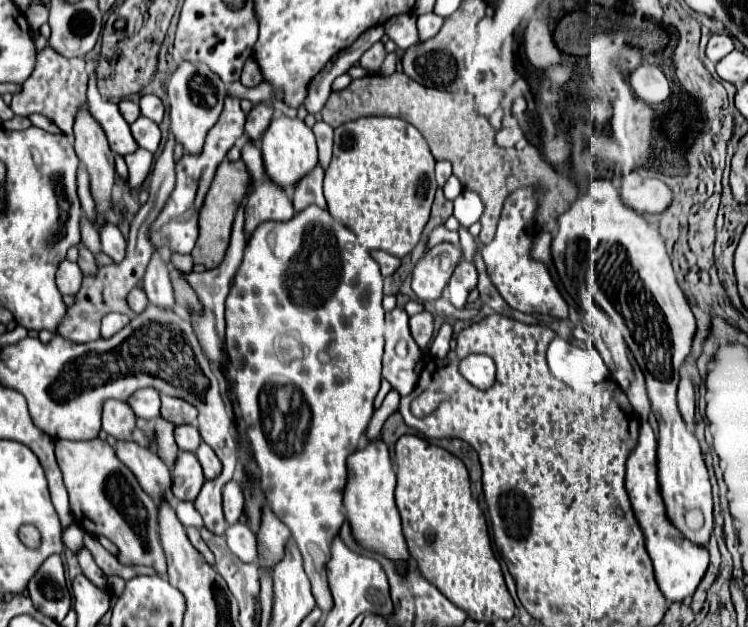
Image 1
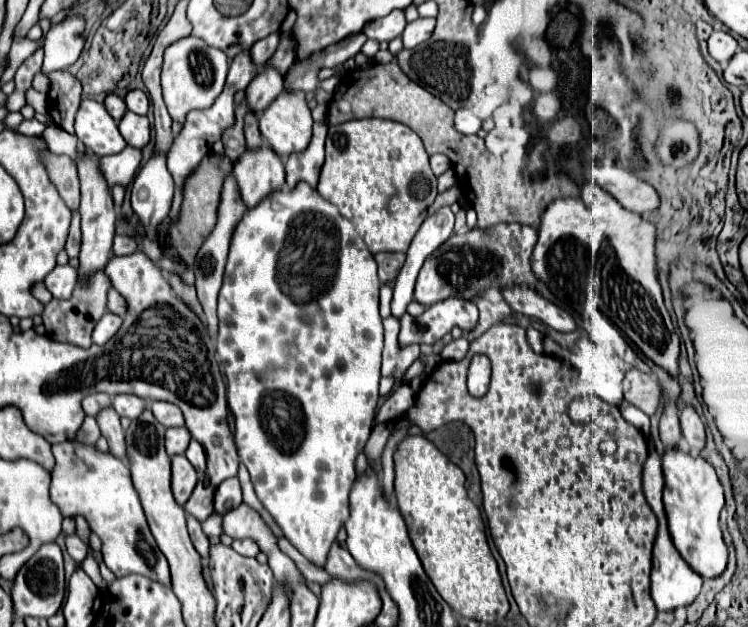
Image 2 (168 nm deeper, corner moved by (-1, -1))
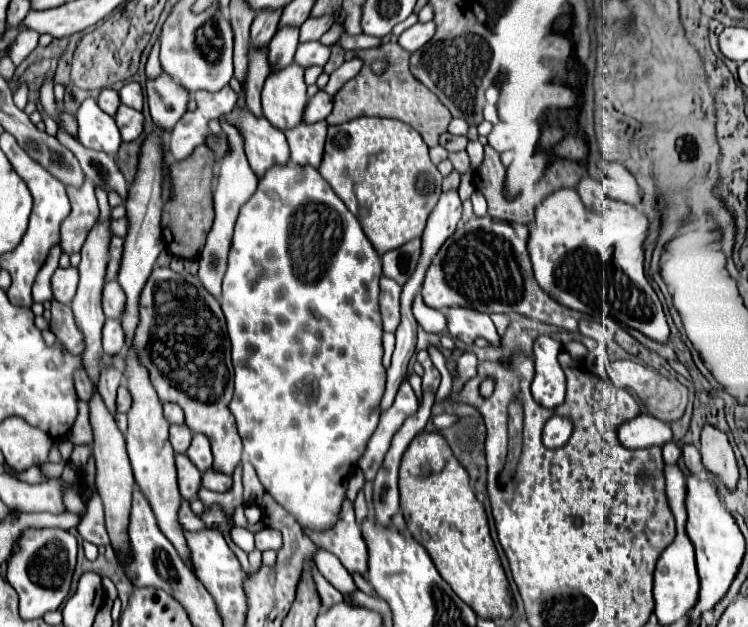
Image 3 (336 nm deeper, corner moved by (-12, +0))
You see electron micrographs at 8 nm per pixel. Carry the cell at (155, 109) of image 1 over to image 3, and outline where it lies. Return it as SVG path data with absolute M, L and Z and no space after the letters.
M128 82L120 90L120 100L122 100L122 104L126 104L126 106L142 112L142 108L144 108L144 92L142 92L142 86L138 82Z

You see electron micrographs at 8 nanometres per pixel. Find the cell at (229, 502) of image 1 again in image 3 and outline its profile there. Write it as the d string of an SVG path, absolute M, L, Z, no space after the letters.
M210 470L204 474L204 488L214 492L228 492L232 488L232 478L226 474L216 474L216 470Z

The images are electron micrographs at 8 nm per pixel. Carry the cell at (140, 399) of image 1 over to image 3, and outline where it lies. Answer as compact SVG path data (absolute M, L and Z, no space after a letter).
M122 384L120 390L118 390L118 400L116 400L116 406L118 406L118 412L128 412L132 408L132 394L130 390Z

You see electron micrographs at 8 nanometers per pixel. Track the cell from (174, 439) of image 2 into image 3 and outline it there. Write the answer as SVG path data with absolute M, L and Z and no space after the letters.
M170 426L170 442L174 446L174 452L186 454L192 438L194 438L194 432L188 426Z

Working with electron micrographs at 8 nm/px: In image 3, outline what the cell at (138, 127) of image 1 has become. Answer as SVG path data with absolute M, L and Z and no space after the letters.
M120 106L116 112L116 124L120 128L124 142L134 142L144 132L144 114L138 110L132 110L128 106Z

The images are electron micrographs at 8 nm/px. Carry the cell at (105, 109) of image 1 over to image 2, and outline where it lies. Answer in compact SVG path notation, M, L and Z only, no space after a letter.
M95 99L81 101L81 107L75 115L75 135L91 153L99 157L113 155L127 145L113 117L107 113L103 103L97 103Z

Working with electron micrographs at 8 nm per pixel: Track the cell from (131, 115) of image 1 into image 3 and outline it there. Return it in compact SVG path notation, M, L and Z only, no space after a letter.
M106 88L106 90L102 90L100 92L100 96L98 96L98 104L100 104L100 108L104 110L104 112L108 112L108 114L116 114L118 112L118 106L122 104L120 102L120 94L116 92L116 90L112 90L112 88Z

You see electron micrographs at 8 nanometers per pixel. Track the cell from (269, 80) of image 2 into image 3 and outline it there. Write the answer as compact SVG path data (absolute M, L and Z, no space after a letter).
M282 28L268 46L268 62L272 70L282 70L294 62L298 48L298 28Z

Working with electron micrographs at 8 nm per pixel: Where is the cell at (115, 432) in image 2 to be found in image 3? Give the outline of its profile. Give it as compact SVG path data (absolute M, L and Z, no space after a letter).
M118 368L104 370L100 380L98 380L98 392L100 392L106 408L114 416L116 416L116 390L118 390L120 382L122 382L122 372Z

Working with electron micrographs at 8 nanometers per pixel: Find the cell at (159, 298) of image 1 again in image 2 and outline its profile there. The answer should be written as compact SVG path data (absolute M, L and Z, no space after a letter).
M153 151L151 159L143 165L133 181L131 205L145 225L145 233L155 241L155 227L169 215L175 193L173 177L167 171L167 155Z

